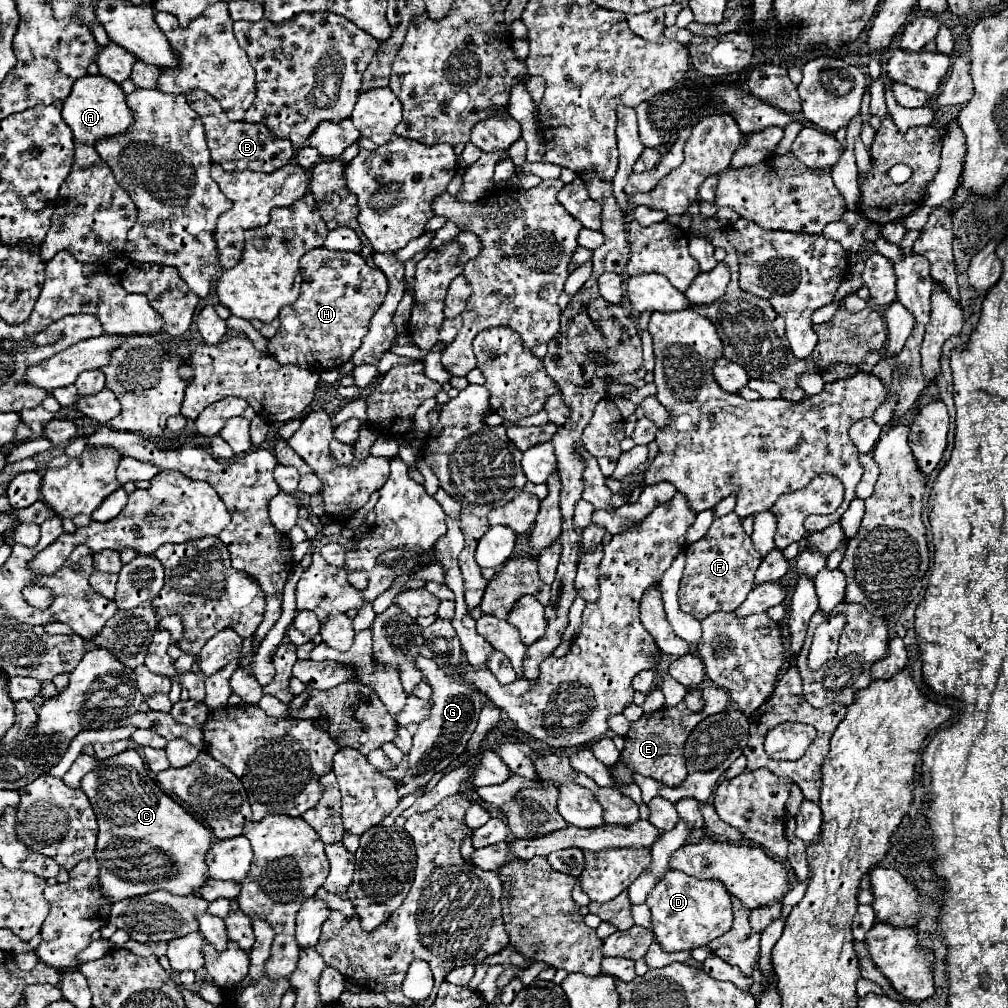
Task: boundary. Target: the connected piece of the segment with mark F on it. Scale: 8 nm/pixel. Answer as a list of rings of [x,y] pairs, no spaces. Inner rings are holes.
[[[728,513],[716,519],[706,537],[686,547],[686,567],[678,591],[680,609],[699,621],[716,611],[738,609],[748,591],[754,587],[754,573],[760,563],[762,555],[754,549],[752,539],[744,533],[740,517],[736,513]]]

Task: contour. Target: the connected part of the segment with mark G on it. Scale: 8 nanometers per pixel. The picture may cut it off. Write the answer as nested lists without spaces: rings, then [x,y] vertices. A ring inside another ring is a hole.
[[[422,655],[414,657],[414,665],[422,671],[426,683],[432,685],[432,697],[430,697],[432,707],[430,707],[430,715],[426,715],[426,719],[418,723],[418,731],[414,733],[414,747],[410,751],[410,759],[414,765],[408,765],[406,775],[394,781],[400,799],[424,787],[434,773],[448,769],[452,761],[466,751],[466,745],[476,729],[478,715],[482,711],[482,695],[474,687],[470,685],[466,687],[466,683],[454,681],[432,659],[426,659]]]

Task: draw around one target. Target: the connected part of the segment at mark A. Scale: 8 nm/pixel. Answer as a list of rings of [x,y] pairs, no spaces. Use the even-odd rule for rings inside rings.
[[[84,75],[72,85],[72,91],[62,107],[62,117],[68,123],[68,127],[72,129],[74,141],[88,143],[88,145],[94,145],[102,137],[124,133],[132,125],[132,111],[126,103],[124,91],[120,89],[118,83],[102,75],[96,75],[96,77]]]

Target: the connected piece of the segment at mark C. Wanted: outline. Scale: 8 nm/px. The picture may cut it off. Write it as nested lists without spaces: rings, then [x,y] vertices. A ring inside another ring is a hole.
[[[126,749],[122,755],[100,759],[98,767],[82,777],[80,789],[88,795],[98,819],[96,859],[100,863],[100,887],[106,897],[122,901],[126,897],[138,897],[158,889],[166,889],[176,895],[198,893],[202,883],[208,879],[204,855],[210,849],[212,831],[202,827],[176,801],[160,791],[136,749]]]

